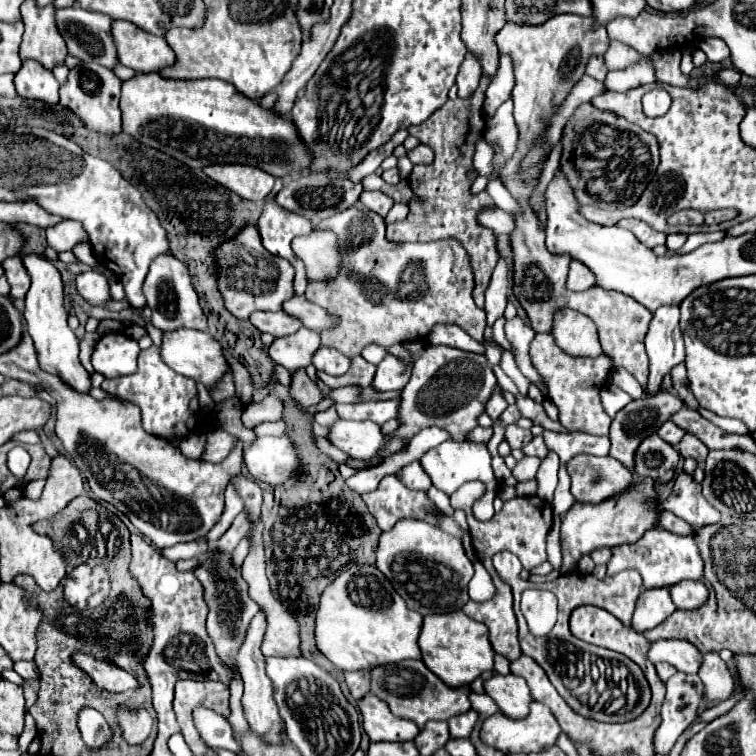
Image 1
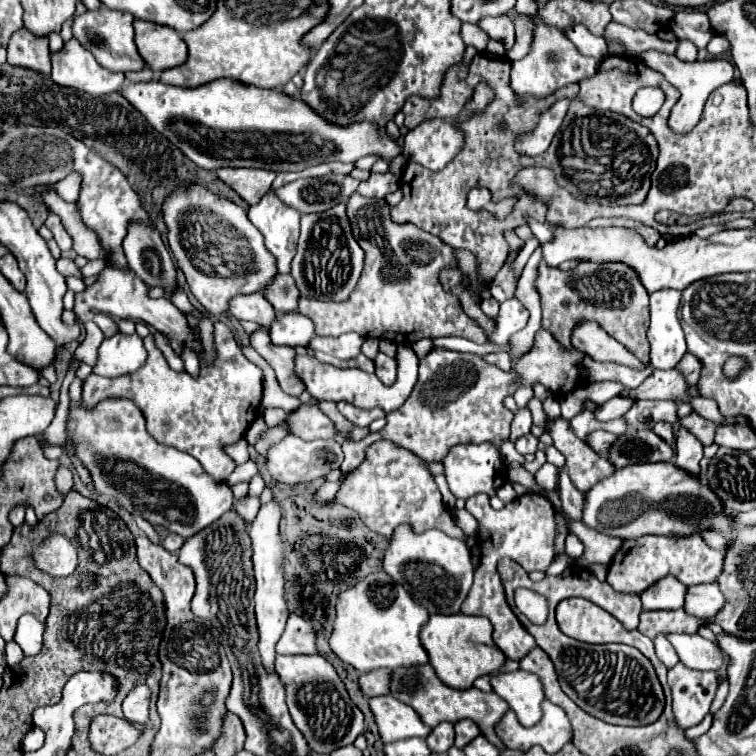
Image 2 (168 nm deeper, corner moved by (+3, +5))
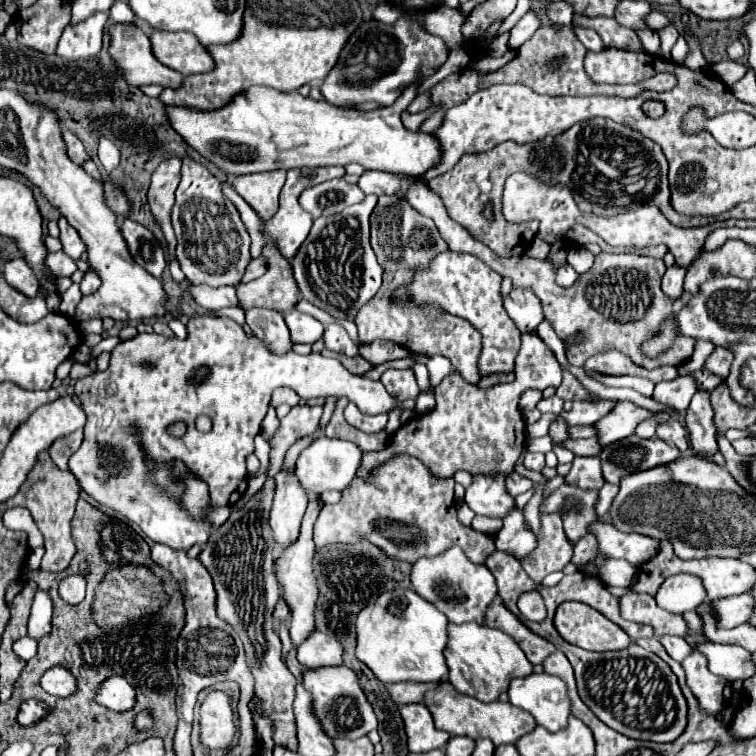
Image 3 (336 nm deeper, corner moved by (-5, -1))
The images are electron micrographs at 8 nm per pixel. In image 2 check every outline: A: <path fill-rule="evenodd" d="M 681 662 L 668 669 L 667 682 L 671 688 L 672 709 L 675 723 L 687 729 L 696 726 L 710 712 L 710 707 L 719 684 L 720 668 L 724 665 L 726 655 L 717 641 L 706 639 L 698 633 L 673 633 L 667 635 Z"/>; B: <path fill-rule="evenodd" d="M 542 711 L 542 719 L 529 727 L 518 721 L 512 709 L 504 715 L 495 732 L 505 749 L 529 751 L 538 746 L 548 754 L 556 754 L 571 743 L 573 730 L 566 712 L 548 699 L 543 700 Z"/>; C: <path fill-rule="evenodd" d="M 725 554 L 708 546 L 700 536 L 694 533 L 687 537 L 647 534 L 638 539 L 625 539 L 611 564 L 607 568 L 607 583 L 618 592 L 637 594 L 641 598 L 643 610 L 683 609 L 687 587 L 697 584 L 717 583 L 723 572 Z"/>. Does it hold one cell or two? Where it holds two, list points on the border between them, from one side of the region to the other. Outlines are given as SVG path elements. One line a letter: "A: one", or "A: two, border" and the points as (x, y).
A: two, border (680, 663), (693, 669), (717, 670), (719, 672)
B: one
C: two, border (686, 587), (679, 579), (668, 574), (649, 585), (640, 596)

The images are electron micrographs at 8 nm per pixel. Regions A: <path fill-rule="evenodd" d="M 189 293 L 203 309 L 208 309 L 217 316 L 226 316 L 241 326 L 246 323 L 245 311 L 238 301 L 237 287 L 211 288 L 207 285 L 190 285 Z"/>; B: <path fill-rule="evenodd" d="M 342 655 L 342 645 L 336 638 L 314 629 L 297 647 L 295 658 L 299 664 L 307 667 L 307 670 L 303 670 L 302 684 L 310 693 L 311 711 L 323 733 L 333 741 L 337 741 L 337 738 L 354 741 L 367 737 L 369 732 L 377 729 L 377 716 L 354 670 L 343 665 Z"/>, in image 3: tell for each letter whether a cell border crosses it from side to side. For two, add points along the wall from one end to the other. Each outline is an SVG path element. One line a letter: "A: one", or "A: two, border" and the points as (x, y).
A: two, border (242, 309), (236, 306), (229, 306), (222, 307), (214, 312)
B: two, border (342, 665), (321, 665), (307, 669)

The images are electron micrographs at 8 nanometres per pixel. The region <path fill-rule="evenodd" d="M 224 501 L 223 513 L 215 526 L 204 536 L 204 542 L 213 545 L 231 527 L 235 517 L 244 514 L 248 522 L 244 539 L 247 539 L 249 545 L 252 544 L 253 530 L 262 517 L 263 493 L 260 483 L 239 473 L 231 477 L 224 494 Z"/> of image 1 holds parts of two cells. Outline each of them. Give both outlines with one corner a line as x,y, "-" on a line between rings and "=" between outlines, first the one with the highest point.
241,473
231,477
230,484
233,484
237,495
243,501
243,511
248,528
245,532
244,539
247,539
248,544
253,543
253,530
257,525
257,521
261,521
261,509
263,502
263,493
260,483
249,479
=
228,484
225,494
224,494
225,506
223,508
223,513
221,517
213,528
211,528
204,536
204,542
213,545
214,542
218,541
220,537
231,527
233,520
237,515
242,514
243,511
243,501
237,495
236,489
234,489
233,484

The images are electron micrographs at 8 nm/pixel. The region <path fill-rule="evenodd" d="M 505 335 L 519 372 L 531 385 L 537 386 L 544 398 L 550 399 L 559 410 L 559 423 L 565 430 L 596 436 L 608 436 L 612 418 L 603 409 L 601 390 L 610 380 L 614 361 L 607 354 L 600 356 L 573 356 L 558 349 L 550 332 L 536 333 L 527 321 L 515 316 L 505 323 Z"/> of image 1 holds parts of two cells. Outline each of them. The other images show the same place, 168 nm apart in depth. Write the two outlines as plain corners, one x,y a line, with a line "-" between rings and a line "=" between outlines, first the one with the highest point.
515,316
511,321
506,321
504,330
519,372
528,379
531,385
537,386
544,398
548,398
545,383
537,369
533,368
530,359
530,344
536,335
536,331
530,327
527,321
518,316
=
542,332
536,333
531,341
530,359
545,383
548,399
559,410
558,421
565,430
608,436
612,418
606,415
600,394
602,387
609,383
614,369
614,361
607,352
601,352
597,357
568,355
558,349
552,333

